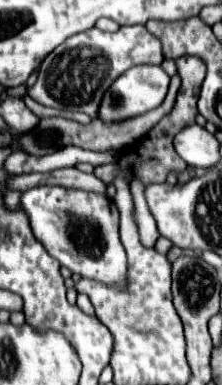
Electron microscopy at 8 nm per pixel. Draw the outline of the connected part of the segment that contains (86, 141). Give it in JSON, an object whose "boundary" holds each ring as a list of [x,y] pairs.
{"boundary":[[[174,75],[172,81],[170,81],[168,95],[166,95],[166,99],[164,99],[164,103],[160,107],[156,107],[154,111],[148,111],[146,115],[138,115],[134,119],[126,119],[126,121],[118,121],[118,123],[108,123],[108,121],[102,121],[102,119],[94,119],[88,125],[80,125],[80,123],[64,119],[64,117],[42,119],[36,129],[32,129],[30,133],[26,133],[26,135],[20,137],[20,149],[26,151],[26,153],[30,153],[30,155],[36,155],[36,157],[54,153],[54,151],[58,151],[58,149],[62,149],[66,145],[76,145],[76,147],[90,149],[90,151],[110,151],[110,149],[118,151],[118,149],[134,143],[136,139],[140,139],[146,131],[150,131],[150,127],[154,127],[164,115],[168,115],[172,111],[178,89],[180,89],[180,77]]]}

